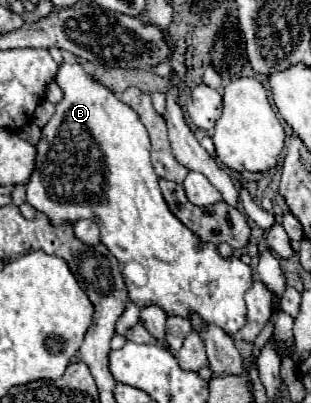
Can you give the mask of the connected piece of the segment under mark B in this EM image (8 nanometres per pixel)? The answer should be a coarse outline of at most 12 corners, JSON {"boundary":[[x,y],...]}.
{"boundary":[[77,62],[27,204],[97,214],[133,304],[247,324],[251,266],[169,210],[133,108]]}

